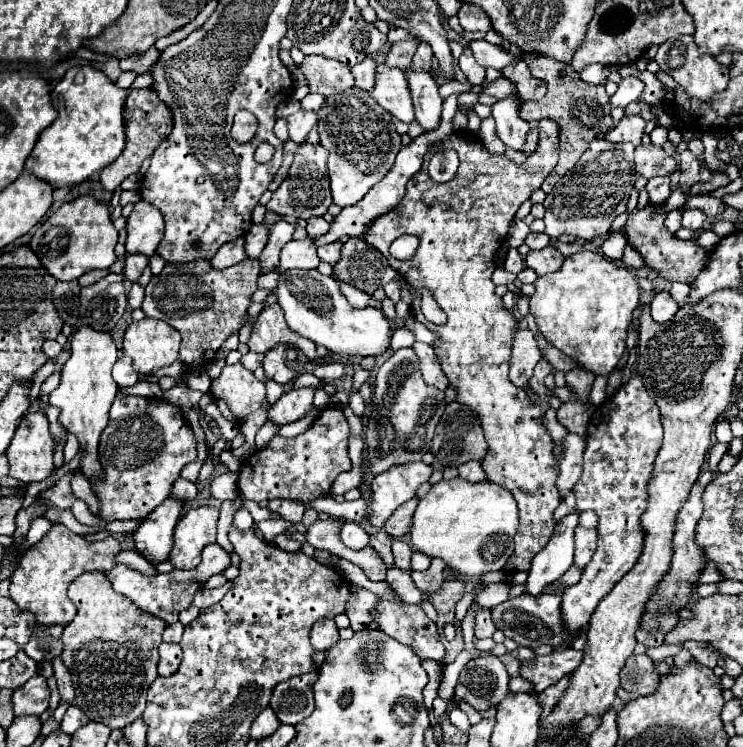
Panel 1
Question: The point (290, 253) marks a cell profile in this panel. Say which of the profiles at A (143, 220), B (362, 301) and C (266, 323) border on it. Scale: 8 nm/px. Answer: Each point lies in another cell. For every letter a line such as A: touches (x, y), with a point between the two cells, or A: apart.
A: apart
B: apart
C: apart

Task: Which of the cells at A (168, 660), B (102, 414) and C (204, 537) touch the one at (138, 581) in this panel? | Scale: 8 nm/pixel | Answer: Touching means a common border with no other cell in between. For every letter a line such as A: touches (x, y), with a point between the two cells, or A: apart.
A: apart
B: apart
C: touches (199, 562)

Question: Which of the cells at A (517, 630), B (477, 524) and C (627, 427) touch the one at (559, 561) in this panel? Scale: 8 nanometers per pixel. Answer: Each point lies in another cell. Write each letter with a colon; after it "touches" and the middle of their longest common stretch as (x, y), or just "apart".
A: touches (533, 594)
B: apart
C: touches (575, 501)

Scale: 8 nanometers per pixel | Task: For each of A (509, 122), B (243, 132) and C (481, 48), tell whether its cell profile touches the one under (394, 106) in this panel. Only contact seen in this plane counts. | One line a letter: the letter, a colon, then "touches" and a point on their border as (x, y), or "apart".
A: apart
B: apart
C: apart

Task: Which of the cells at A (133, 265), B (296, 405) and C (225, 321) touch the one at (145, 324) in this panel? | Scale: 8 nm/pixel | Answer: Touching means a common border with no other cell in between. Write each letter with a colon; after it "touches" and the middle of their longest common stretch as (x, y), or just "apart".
A: apart
B: apart
C: touches (170, 326)

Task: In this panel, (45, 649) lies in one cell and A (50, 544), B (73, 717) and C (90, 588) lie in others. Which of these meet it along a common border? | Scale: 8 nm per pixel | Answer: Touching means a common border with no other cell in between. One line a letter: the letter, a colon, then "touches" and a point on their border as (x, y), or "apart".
A: touches (50, 624)
B: apart
C: touches (62, 641)

